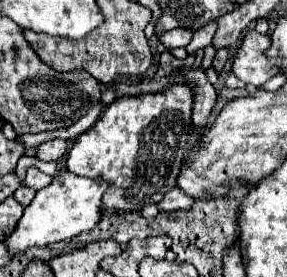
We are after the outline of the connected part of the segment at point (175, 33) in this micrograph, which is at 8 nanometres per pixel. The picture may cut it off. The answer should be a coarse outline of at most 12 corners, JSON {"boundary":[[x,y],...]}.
{"boundary":[[175,27],[159,41],[167,49],[187,47],[191,29]]}

